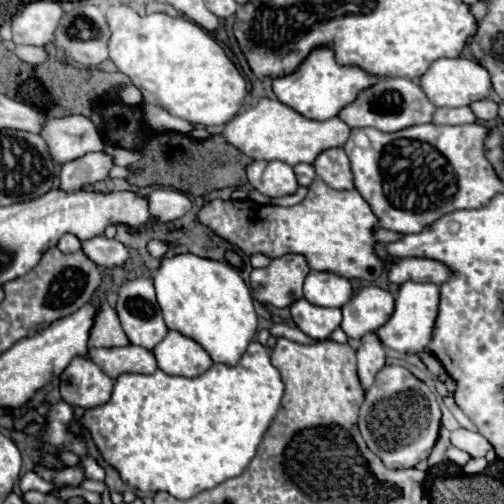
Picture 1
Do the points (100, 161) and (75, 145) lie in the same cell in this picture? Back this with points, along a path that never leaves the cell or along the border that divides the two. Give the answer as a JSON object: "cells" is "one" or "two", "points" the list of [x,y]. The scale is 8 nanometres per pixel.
{"cells":"two","points":[[59,166],[64,165],[66,162],[77,160],[78,158],[80,158],[80,156],[85,156],[90,152],[104,151]]}

